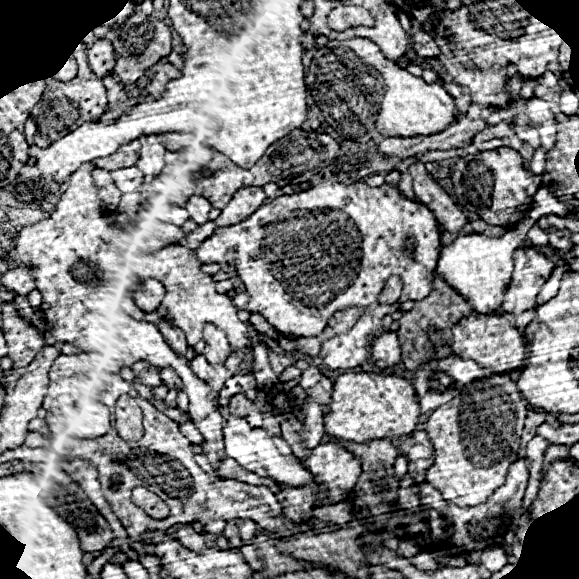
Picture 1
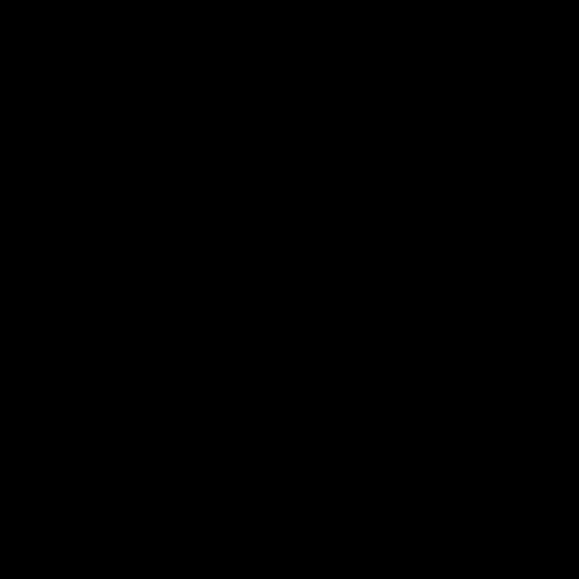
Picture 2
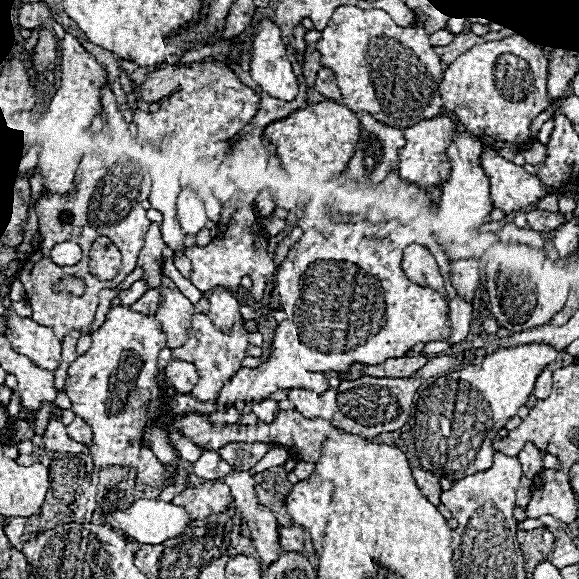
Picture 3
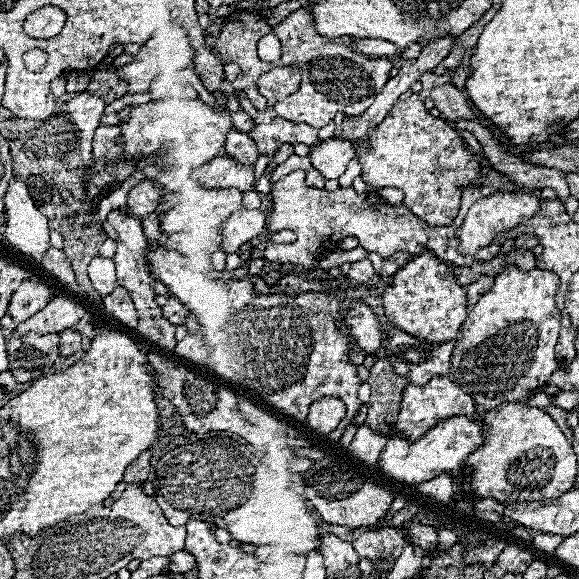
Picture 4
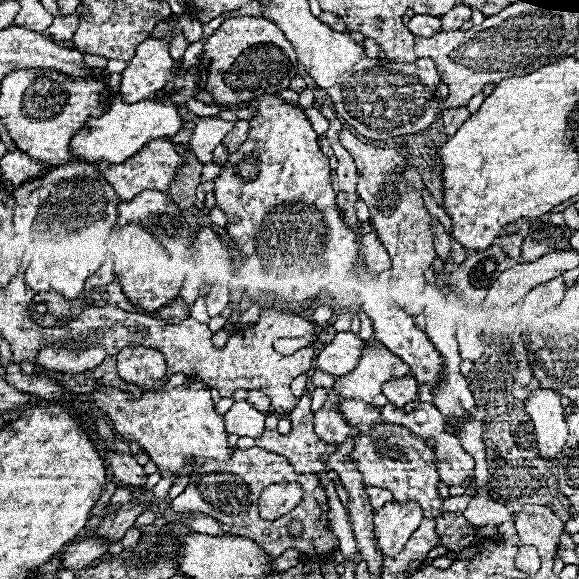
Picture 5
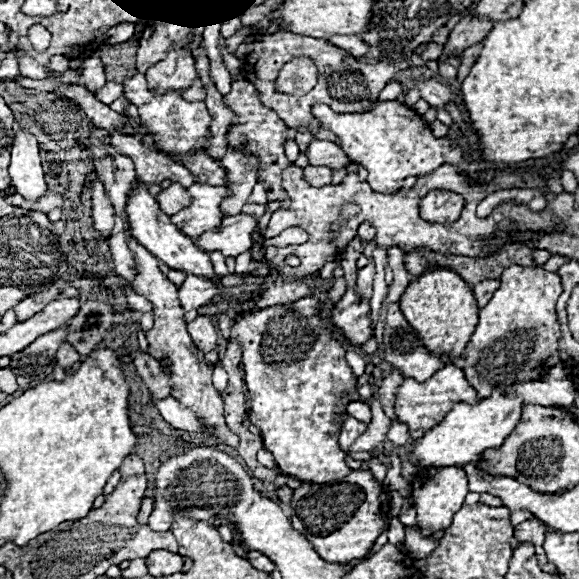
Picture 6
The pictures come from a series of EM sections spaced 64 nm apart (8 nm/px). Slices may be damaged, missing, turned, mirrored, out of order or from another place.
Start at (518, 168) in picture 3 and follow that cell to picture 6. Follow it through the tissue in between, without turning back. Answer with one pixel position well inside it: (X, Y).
(438, 494)

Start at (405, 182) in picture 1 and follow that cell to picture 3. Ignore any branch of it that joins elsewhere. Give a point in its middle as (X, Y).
(461, 312)

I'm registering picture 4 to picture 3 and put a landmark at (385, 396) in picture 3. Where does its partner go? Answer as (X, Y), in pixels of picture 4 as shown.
(215, 401)

